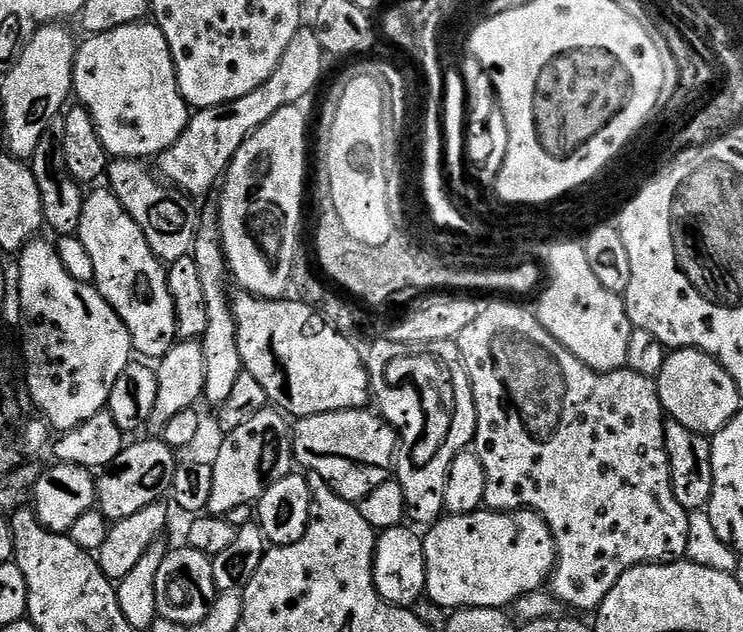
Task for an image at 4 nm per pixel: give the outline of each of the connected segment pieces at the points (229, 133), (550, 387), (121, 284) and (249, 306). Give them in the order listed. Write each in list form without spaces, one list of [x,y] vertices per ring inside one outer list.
[[[302,26],[294,34],[290,46],[286,46],[286,54],[282,54],[282,62],[258,86],[258,90],[250,90],[250,94],[242,94],[242,98],[234,98],[234,102],[226,102],[222,106],[199,109],[189,119],[184,133],[158,157],[160,163],[159,175],[173,188],[180,189],[189,197],[197,198],[203,192],[221,183],[222,177],[227,173],[234,154],[244,145],[252,133],[256,132],[278,110],[299,105],[320,84],[324,76],[324,60],[326,53],[322,42],[318,42],[315,27]]]
[[[485,303],[480,309],[478,318],[474,318],[474,322],[470,322],[470,326],[466,326],[466,330],[462,330],[462,334],[455,339],[456,345],[460,348],[460,356],[464,359],[466,366],[466,374],[470,378],[470,386],[472,387],[472,397],[474,398],[474,406],[476,407],[476,439],[474,441],[474,451],[476,457],[482,462],[482,467],[486,470],[486,494],[484,495],[485,505],[493,512],[519,512],[527,510],[536,512],[546,521],[548,529],[552,531],[552,537],[556,543],[556,566],[552,570],[550,577],[550,589],[568,608],[577,608],[580,612],[595,613],[601,602],[606,598],[606,594],[610,594],[610,590],[614,590],[614,582],[618,582],[618,578],[622,578],[622,574],[626,574],[626,570],[637,568],[639,564],[670,564],[673,562],[683,561],[686,557],[686,526],[688,525],[689,512],[680,505],[678,498],[674,498],[674,490],[672,489],[672,479],[670,478],[670,462],[668,455],[664,449],[664,421],[666,413],[660,395],[656,389],[656,381],[653,377],[643,376],[642,374],[634,374],[628,367],[619,368],[613,372],[596,372],[590,366],[586,366],[578,358],[574,358],[574,354],[570,354],[570,350],[566,350],[548,331],[541,326],[539,320],[531,311],[528,312],[524,308],[519,308],[516,304],[487,304]]]
[[[107,187],[89,191],[84,197],[80,231],[82,246],[86,246],[94,262],[94,286],[106,302],[122,318],[132,339],[132,350],[148,362],[159,362],[178,341],[174,298],[168,285],[168,269],[150,250],[146,234],[134,218],[118,202]]]
[[[237,291],[231,297],[232,313],[238,326],[238,354],[242,354],[244,371],[258,378],[269,401],[292,418],[317,416],[323,412],[344,412],[347,408],[364,408],[370,400],[368,365],[353,341],[342,338],[310,306],[295,298],[263,300],[250,292]]]

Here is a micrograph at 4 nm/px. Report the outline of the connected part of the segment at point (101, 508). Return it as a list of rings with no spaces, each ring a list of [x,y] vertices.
[[[147,439],[137,444],[129,443],[118,454],[118,458],[114,458],[114,462],[110,462],[96,476],[98,511],[110,522],[130,518],[130,514],[138,514],[138,510],[146,510],[146,506],[161,503],[172,491],[177,453],[163,439]]]

